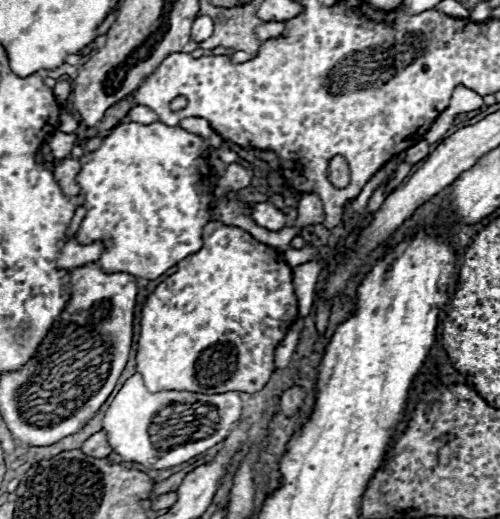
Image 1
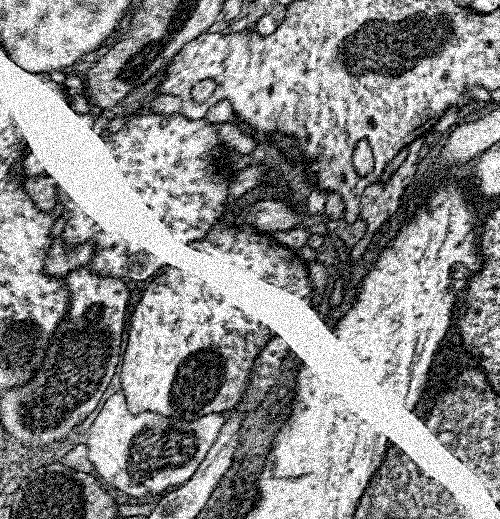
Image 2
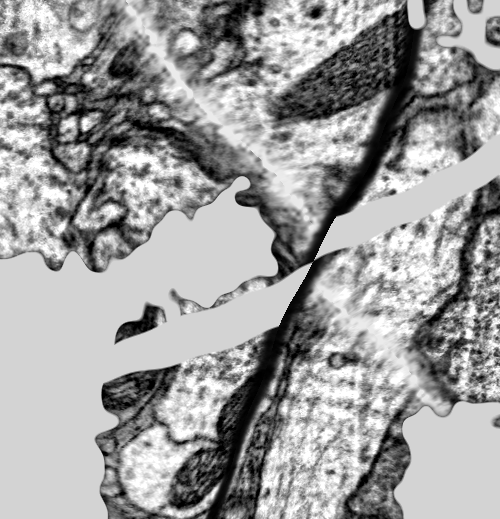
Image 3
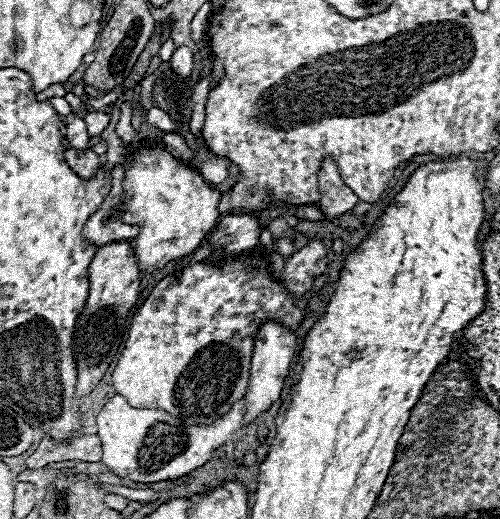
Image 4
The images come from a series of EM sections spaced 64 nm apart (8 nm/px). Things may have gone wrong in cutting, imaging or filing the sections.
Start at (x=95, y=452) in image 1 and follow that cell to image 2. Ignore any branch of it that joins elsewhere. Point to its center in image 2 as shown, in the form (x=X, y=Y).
(x=79, y=459)

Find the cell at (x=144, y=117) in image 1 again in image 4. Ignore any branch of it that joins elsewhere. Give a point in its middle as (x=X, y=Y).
(x=158, y=119)

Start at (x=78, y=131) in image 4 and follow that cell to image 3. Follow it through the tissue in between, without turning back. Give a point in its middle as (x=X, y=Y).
(x=69, y=129)

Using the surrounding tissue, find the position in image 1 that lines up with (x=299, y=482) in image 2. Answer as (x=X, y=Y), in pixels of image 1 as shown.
(x=307, y=475)

